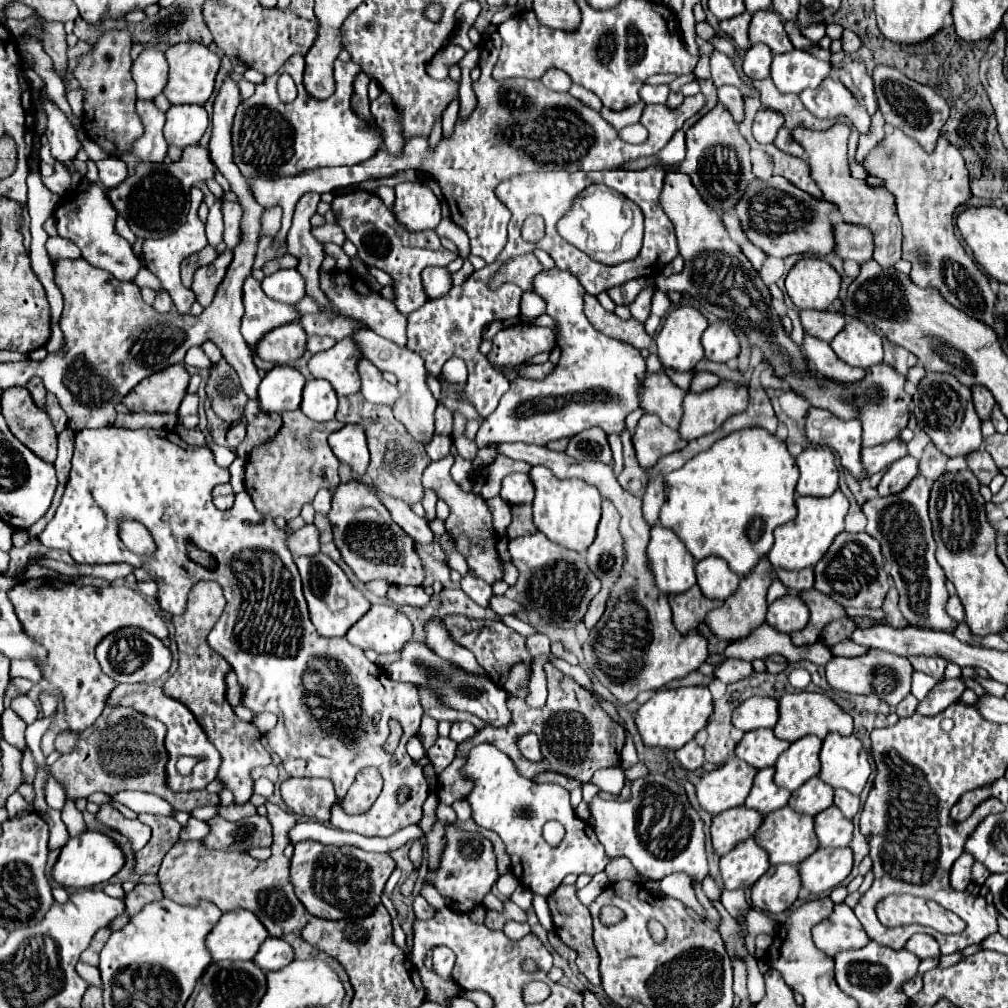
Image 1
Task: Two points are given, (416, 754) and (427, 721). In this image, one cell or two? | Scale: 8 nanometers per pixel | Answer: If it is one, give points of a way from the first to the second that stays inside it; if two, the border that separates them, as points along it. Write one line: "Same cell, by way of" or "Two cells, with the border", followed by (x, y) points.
Two cells, with the border (416, 736), (420, 739), (420, 741), (422, 741), (422, 744), (424, 745), (424, 748), (427, 752)

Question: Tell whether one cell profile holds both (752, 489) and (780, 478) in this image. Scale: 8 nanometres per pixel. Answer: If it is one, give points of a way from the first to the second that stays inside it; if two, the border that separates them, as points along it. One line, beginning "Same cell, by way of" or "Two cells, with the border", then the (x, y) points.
Same cell, by way of (764, 479)

